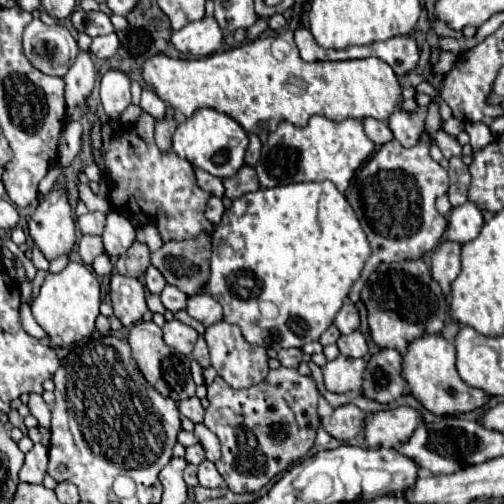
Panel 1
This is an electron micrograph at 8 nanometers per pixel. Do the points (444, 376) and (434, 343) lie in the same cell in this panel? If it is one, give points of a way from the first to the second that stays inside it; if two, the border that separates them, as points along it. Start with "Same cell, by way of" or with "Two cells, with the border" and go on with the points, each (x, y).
Same cell, by way of (441, 356)

